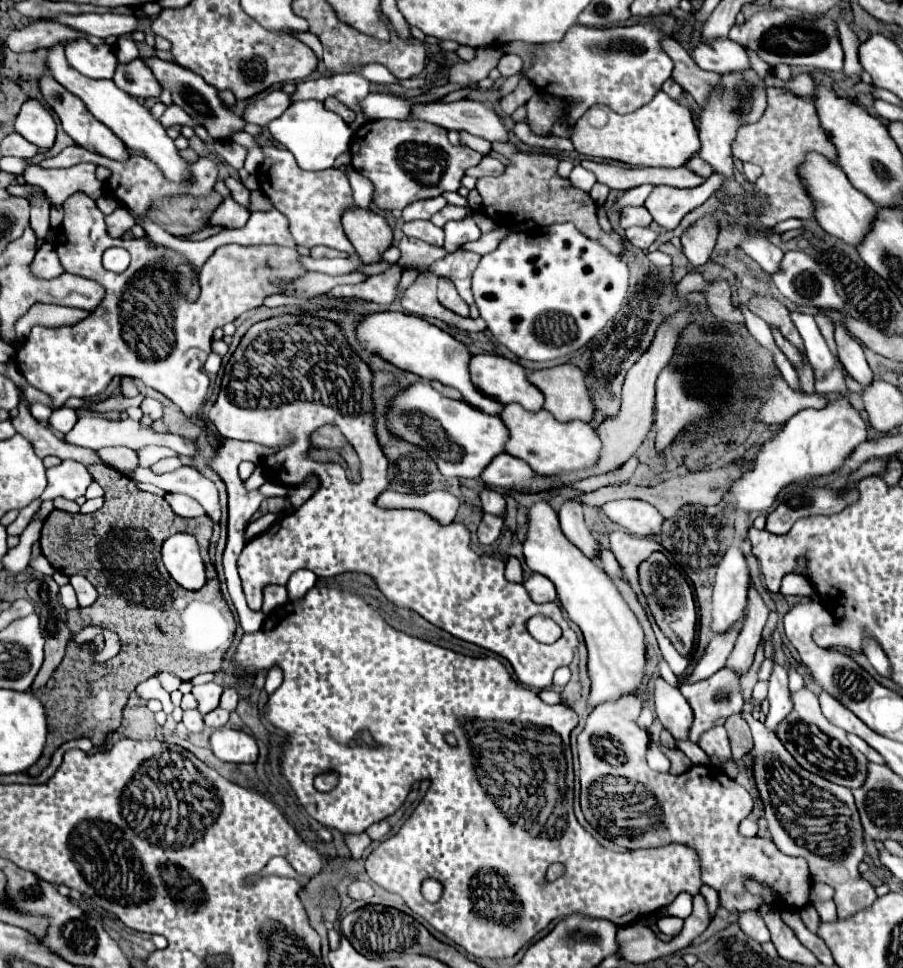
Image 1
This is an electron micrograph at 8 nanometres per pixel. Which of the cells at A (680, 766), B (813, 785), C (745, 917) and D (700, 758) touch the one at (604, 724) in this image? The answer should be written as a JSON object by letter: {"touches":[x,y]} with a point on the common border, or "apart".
{"A":{"touches":[680,774]},"B":{"touches":[794,856]},"C":{"touches":[747,909]},"D":{"touches":[701,764]}}

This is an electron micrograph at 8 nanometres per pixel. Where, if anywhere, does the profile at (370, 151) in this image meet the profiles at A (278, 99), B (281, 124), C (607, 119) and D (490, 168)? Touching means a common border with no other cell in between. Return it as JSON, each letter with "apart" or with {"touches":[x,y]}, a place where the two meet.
{"A":"apart","B":{"touches":[351,141]},"C":"apart","D":{"touches":[474,165]}}

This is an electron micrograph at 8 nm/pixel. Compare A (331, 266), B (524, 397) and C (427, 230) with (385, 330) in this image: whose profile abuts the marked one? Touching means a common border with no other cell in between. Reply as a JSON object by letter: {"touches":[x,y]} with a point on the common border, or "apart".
{"A":"apart","B":{"touches":[479,388]},"C":"apart"}

